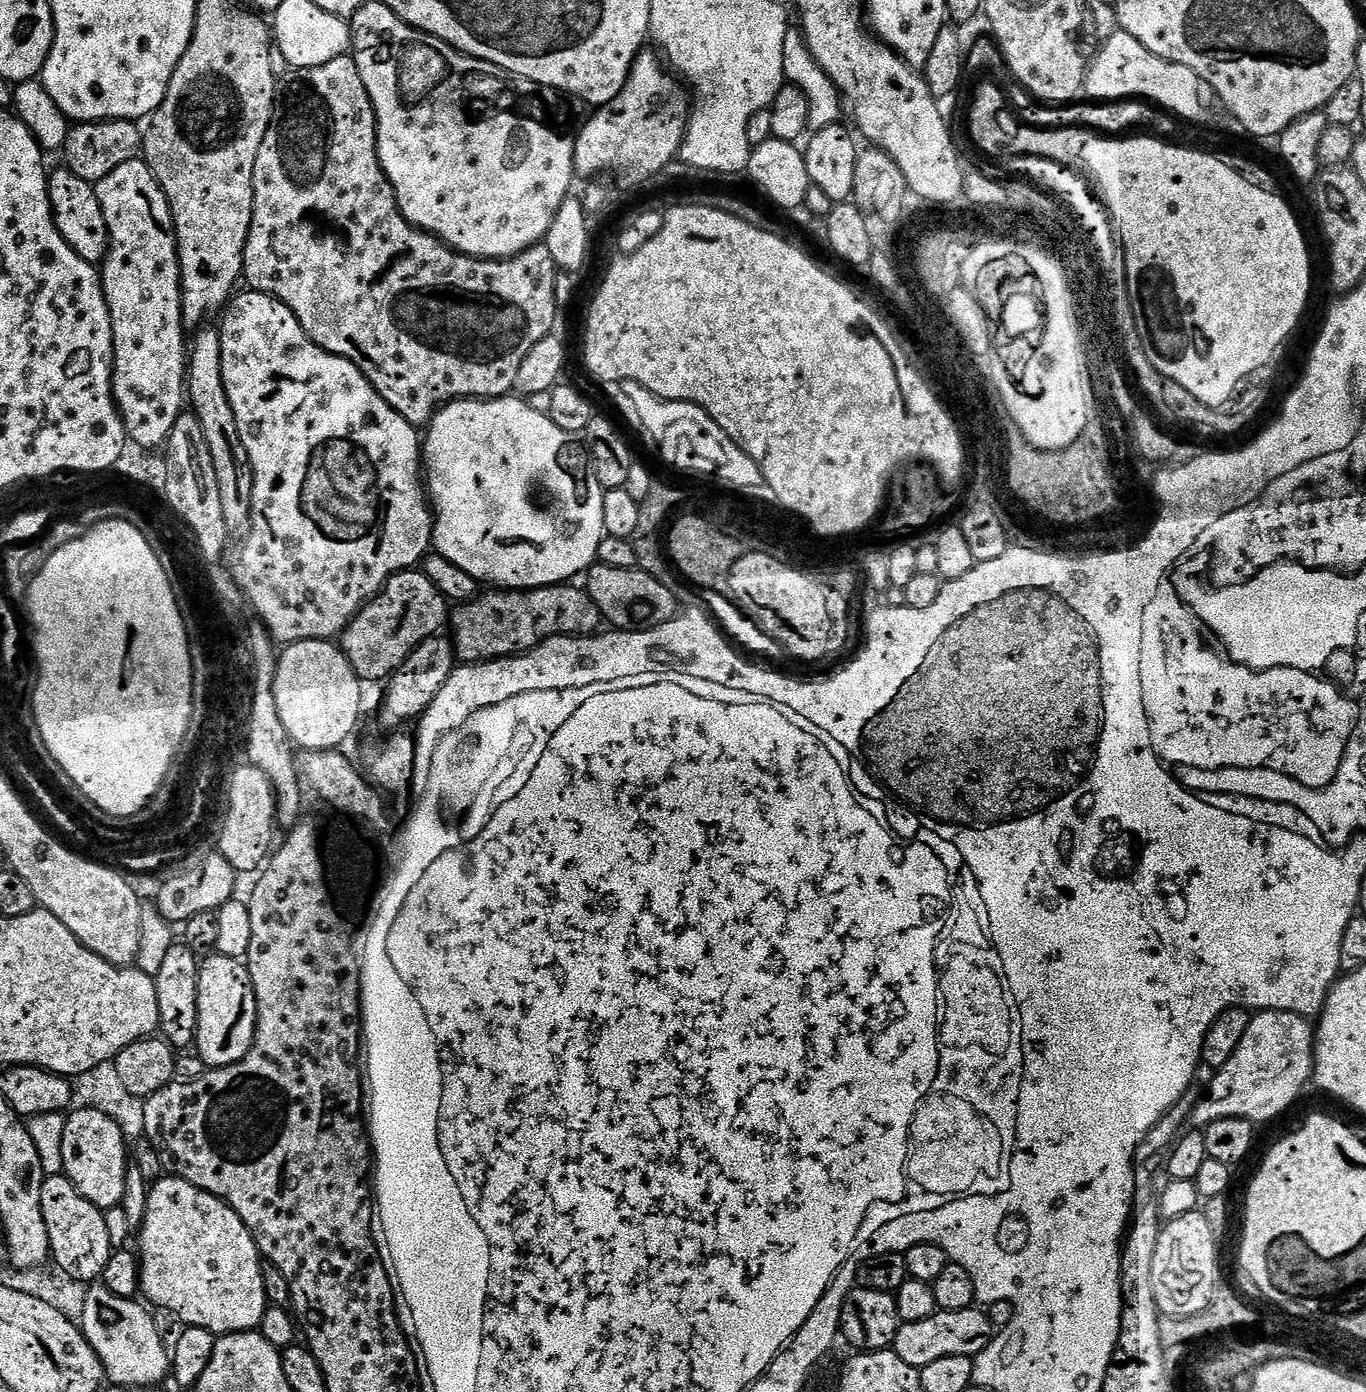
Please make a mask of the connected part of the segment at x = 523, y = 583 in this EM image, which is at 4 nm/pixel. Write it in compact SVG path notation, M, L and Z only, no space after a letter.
M516 394L500 396L497 400L453 400L437 411L426 431L428 436L426 432L422 440L422 472L426 477L426 492L434 513L432 542L439 555L450 558L454 566L466 570L466 574L470 574L476 581L489 580L492 583L489 585L503 586L508 590L546 588L550 584L563 584L571 581L571 576L576 576L579 572L580 575L587 573L588 569L597 563L598 546L606 535L602 522L602 498L606 489L598 482L592 469L592 458L587 447L578 439L577 433L562 430L562 426L554 426L548 413L530 410L527 399Z

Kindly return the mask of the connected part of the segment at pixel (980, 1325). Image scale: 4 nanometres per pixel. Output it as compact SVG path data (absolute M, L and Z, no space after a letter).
M973 1306L957 1312L941 1312L937 1310L930 1318L922 1318L922 1322L901 1323L894 1351L906 1366L925 1368L938 1358L954 1358L970 1356L975 1358L979 1352L986 1350L996 1336L998 1329L983 1307Z

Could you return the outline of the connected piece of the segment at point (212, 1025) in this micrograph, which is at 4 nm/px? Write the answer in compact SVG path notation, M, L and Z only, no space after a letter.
M212 954L201 963L198 978L198 1026L194 1041L195 1055L202 1058L202 1062L209 1069L222 1070L231 1064L238 1064L242 1058L248 1056L249 1050L256 1042L256 989L254 977L248 973L247 967L234 958L226 958L219 954Z

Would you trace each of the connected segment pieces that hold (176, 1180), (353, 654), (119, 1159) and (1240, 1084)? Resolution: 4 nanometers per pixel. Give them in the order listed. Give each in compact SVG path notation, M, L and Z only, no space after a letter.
M161 1175L148 1189L145 1218L138 1229L138 1236L139 1291L149 1305L157 1304L173 1312L181 1320L181 1325L208 1328L217 1334L259 1329L262 1314L270 1307L262 1286L262 1252L256 1247L254 1233L238 1214L234 1214L229 1204L179 1176Z
M423 570L398 572L384 583L380 593L369 600L361 608L360 613L348 623L347 628L339 637L338 644L361 681L381 680L384 682L391 677L392 673L400 671L402 662L406 662L406 658L423 640L437 635L443 629L440 628L443 624L445 627L449 616L449 601L445 600L444 595L438 590L438 586L434 586L434 582L430 582L430 578L426 578Z
M78 1109L67 1117L65 1133L62 1134L62 1162L64 1163L63 1175L75 1186L78 1194L86 1198L94 1206L102 1210L119 1208L123 1202L123 1190L126 1185L126 1174L130 1165L126 1155L126 1139L118 1122L114 1121L106 1113L96 1109Z
M1282 1010L1257 1011L1242 1034L1242 1042L1238 1042L1238 1050L1230 1054L1230 1062L1215 1069L1208 1093L1197 1099L1191 1127L1203 1130L1222 1118L1242 1118L1256 1126L1276 1120L1310 1084L1315 1066L1314 1028L1309 1017Z

